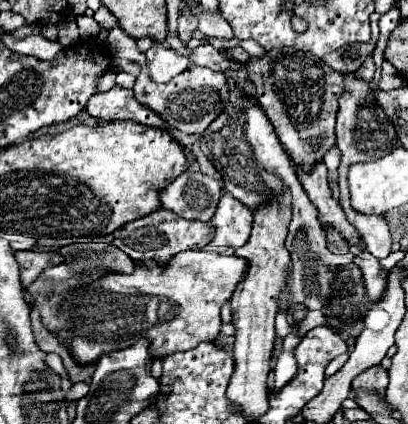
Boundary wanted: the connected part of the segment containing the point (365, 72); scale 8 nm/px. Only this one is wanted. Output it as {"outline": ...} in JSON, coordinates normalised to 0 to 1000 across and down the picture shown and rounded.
{"outline":[[[912,127],[897,132],[892,151],[868,170],[873,184],[887,184],[892,193],[912,193],[912,179],[917,179],[917,142],[912,142]]]}

